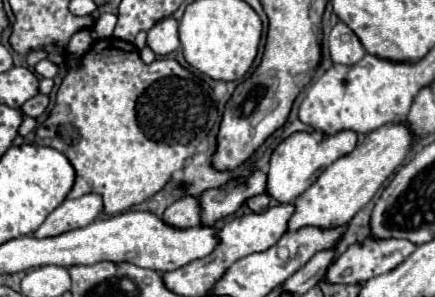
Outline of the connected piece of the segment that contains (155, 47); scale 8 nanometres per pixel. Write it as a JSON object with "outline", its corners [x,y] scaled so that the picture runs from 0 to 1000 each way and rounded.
{"outline":[[[384,57],[384,71],[366,71],[338,111],[338,158],[361,192],[384,192],[402,165],[411,165],[411,118],[407,118],[407,71]]]}

